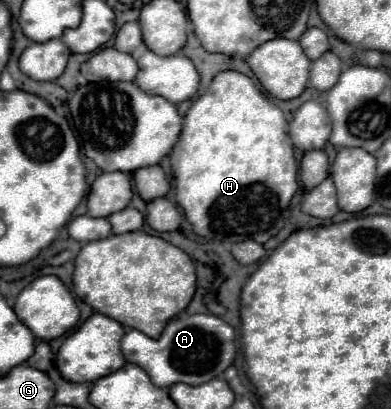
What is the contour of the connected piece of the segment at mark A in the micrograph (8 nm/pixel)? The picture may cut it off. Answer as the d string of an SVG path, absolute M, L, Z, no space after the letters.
M189 315L171 319L159 339L151 339L137 329L129 329L121 339L121 351L127 363L139 365L157 383L157 387L171 387L173 383L201 385L219 377L233 361L233 329L215 315Z

